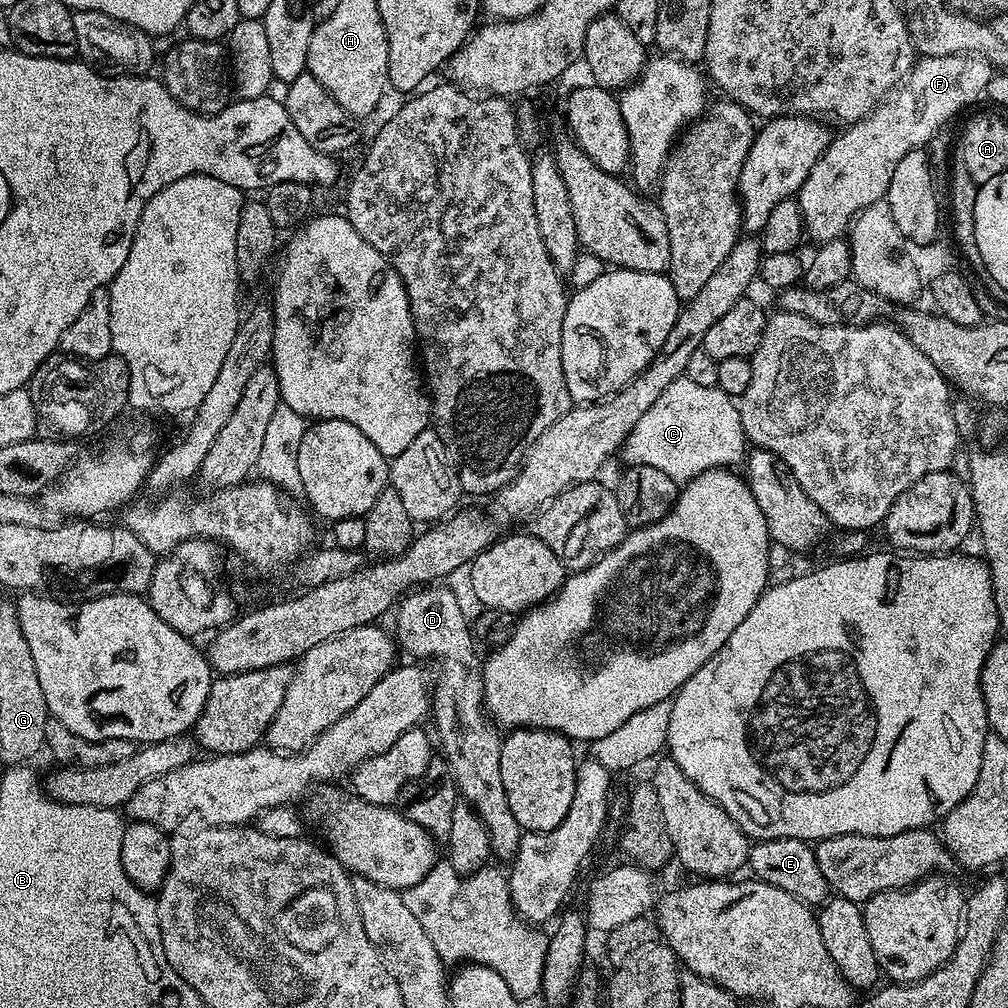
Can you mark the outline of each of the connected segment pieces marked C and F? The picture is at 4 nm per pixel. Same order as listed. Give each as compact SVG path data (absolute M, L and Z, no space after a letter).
M687 378L670 382L662 398L638 418L622 445L629 465L645 464L662 470L677 482L693 480L711 468L732 466L746 452L746 437L737 401L720 387L700 386Z
M976 54L925 56L917 59L903 83L883 103L873 108L863 120L857 120L851 126L845 127L848 129L828 149L825 147L821 151L816 165L810 170L796 198L807 237L811 237L816 244L839 239L845 233L849 221L859 216L865 208L885 199L894 166L902 162L902 158L906 158L910 150L924 148L927 140L934 139L939 134L940 127L950 123L967 104L981 99L984 96L984 87L993 75L993 65Z

